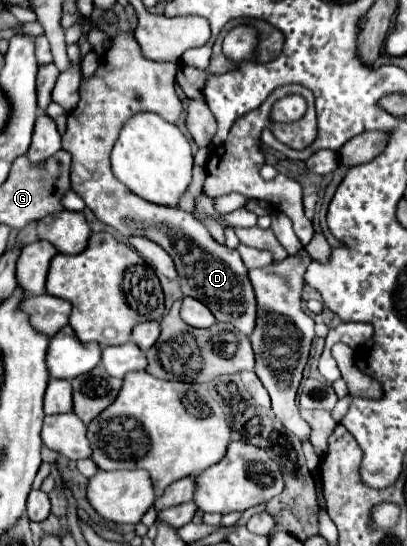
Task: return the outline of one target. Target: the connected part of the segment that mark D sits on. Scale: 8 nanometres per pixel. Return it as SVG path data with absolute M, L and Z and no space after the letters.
M120 31L112 39L112 47L104 53L104 57L102 57L96 73L92 75L92 79L82 79L80 101L78 101L76 109L68 113L68 129L62 135L62 149L72 155L72 173L70 173L72 189L84 199L86 207L92 209L92 213L102 223L114 227L124 237L142 235L142 237L156 241L160 247L164 247L168 251L168 255L174 259L174 265L176 265L176 271L180 277L180 285L182 285L182 293L202 301L214 313L214 317L218 321L232 323L244 335L252 335L252 329L256 327L256 295L254 295L252 283L248 279L248 271L246 271L238 251L216 243L210 237L210 233L204 229L204 225L200 221L196 221L196 217L192 217L190 213L186 213L178 207L152 205L152 203L136 197L124 183L120 183L114 177L114 173L110 169L110 151L116 143L120 127L124 125L124 121L130 115L134 115L138 111L154 111L170 123L178 121L184 107L182 107L182 101L178 99L176 89L174 89L174 75L176 75L174 63L152 61L152 59L146 59L142 55L142 49L140 49L134 33L122 33Z

